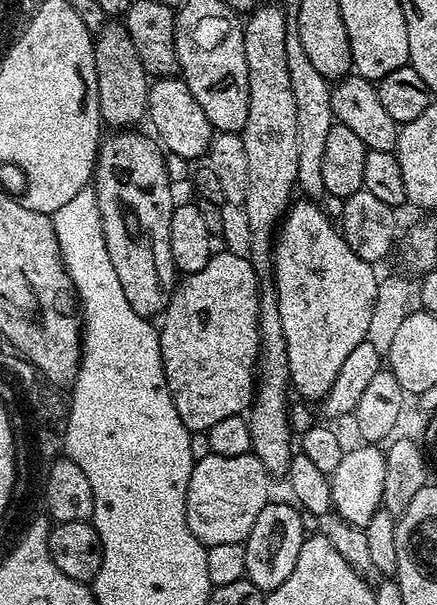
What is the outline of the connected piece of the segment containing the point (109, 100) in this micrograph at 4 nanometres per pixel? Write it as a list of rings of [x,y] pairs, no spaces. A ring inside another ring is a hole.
[[[108,22],[95,33],[94,66],[98,78],[98,102],[100,118],[112,130],[128,130],[139,120],[145,119],[148,111],[148,85],[150,77],[138,58],[138,50],[134,50],[134,41],[128,29],[120,22]]]

